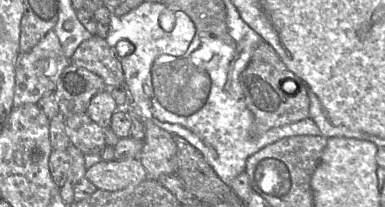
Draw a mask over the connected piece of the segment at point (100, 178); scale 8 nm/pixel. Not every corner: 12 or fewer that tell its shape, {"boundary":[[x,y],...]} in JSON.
{"boundary":[[139,159],[101,160],[85,178],[116,191],[148,179]]}

